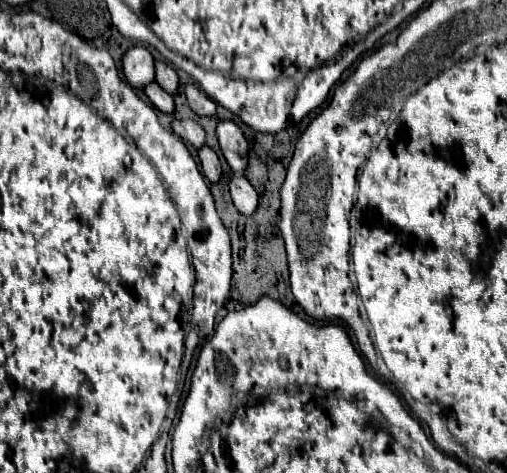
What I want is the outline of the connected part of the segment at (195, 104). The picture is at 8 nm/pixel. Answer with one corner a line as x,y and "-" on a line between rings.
184,84
184,94
188,98
190,108
198,116
214,116
216,114
216,102
208,94
204,94
196,84

